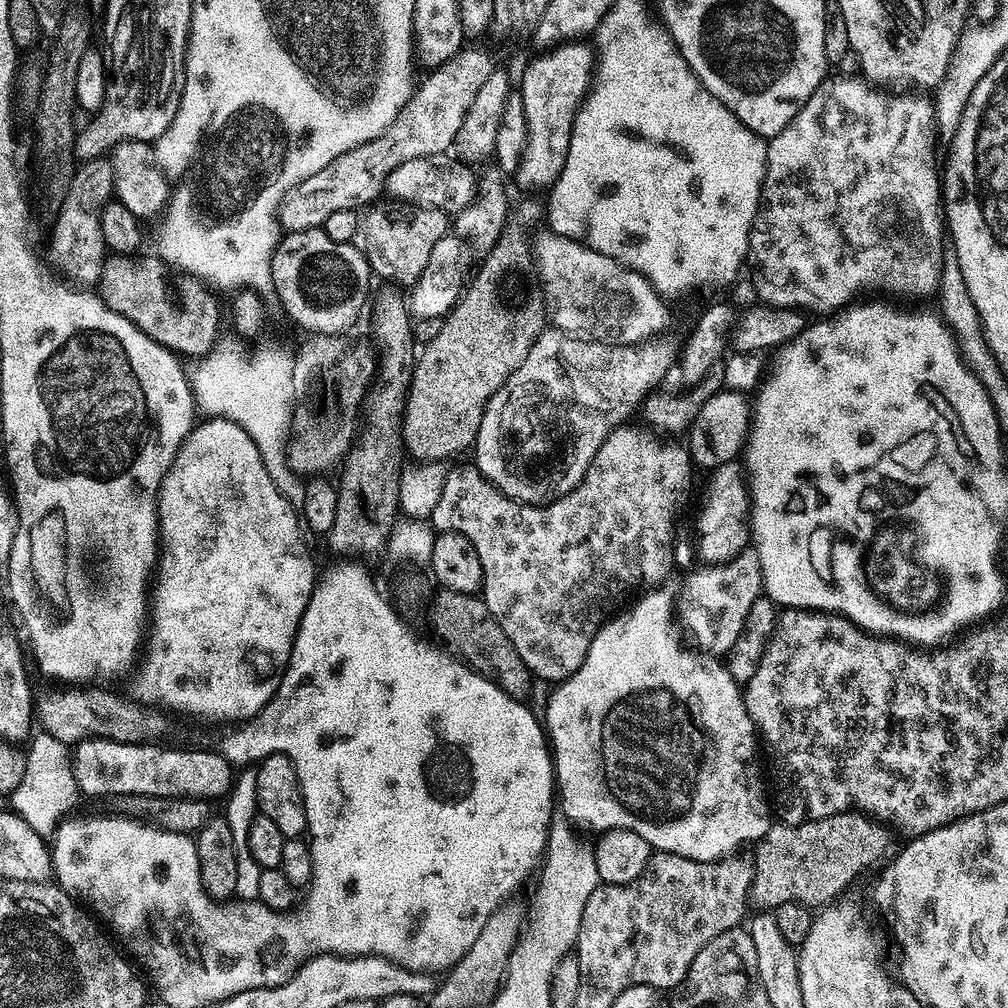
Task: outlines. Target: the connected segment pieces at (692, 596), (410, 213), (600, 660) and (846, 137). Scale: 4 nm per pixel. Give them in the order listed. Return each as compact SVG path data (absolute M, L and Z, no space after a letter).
M747 546L732 560L698 568L685 578L680 588L678 616L690 631L704 636L706 643L721 644L724 650L730 650L743 632L754 602L764 591L762 562L758 562L756 549Z
M413 202L384 203L373 203L363 213L362 236L368 239L369 249L367 248L367 251L371 253L371 263L379 271L381 268L386 275L401 280L401 282L396 281L401 285L411 286L422 274L422 270L426 268L426 261L430 258L430 253L434 250L438 238L449 235L450 216L449 213L443 212L441 208Z
M656 590L649 591L647 594L641 595L627 610L621 611L619 614L613 615L611 618L604 621L604 625L596 631L596 636L590 642L590 650L586 654L586 658L582 662L582 666L578 666L578 670L573 676L567 680L557 683L556 688L552 692L552 697L548 700L548 709L545 710L544 716L542 712L542 720L546 725L546 735L550 741L550 751L554 761L554 780L558 785L558 792L565 796L572 804L581 804L584 807L584 816L588 820L593 820L594 823L600 824L604 828L634 828L639 830L645 842L653 849L663 852L674 852L679 856L686 856L691 860L714 860L719 859L727 854L732 854L737 851L739 844L744 844L747 840L751 842L759 841L760 837L768 831L770 827L770 819L768 820L768 812L770 816L770 800L766 795L766 780L760 777L760 764L756 761L756 744L758 748L758 733L756 723L750 718L750 714L744 705L744 693L741 685L732 675L728 673L727 667L723 663L720 664L712 656L703 656L700 652L691 652L688 648L683 648L680 645L680 640L676 637L676 632L672 629L672 624L669 621L671 616L674 616L674 608L668 605L668 600L664 596L659 596L661 593Z
M835 74L829 75L814 90L814 94L810 94L810 98L802 106L802 110L798 110L798 114L786 125L777 136L768 140L768 157L766 158L766 170L764 171L764 185L760 191L760 209L756 212L756 221L752 224L752 232L748 235L748 260L752 264L753 272L750 277L754 286L757 288L759 299L766 304L773 304L776 308L795 308L803 310L805 313L820 312L816 314L831 314L839 312L842 308L847 308L857 299L862 288L877 288L880 292L893 292L896 296L928 296L937 291L940 287L940 279L944 270L944 261L946 253L944 253L944 244L946 248L946 221L942 215L942 176L938 171L938 160L936 164L936 144L938 145L938 131L936 126L936 109L933 101L928 100L924 96L891 96L888 92L879 92L876 88L871 88L867 79L861 78L856 74Z

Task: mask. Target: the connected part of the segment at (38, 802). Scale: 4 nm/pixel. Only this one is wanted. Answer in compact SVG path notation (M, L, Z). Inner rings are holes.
M41 731L39 735L33 735L27 745L29 748L26 748L24 758L26 770L22 774L18 790L11 793L10 800L16 815L24 819L40 836L48 838L55 833L61 823L65 815L63 812L75 802L78 789L72 773L70 748L63 744L60 736L51 736L45 731ZM52 764L56 764L56 768L52 768Z

